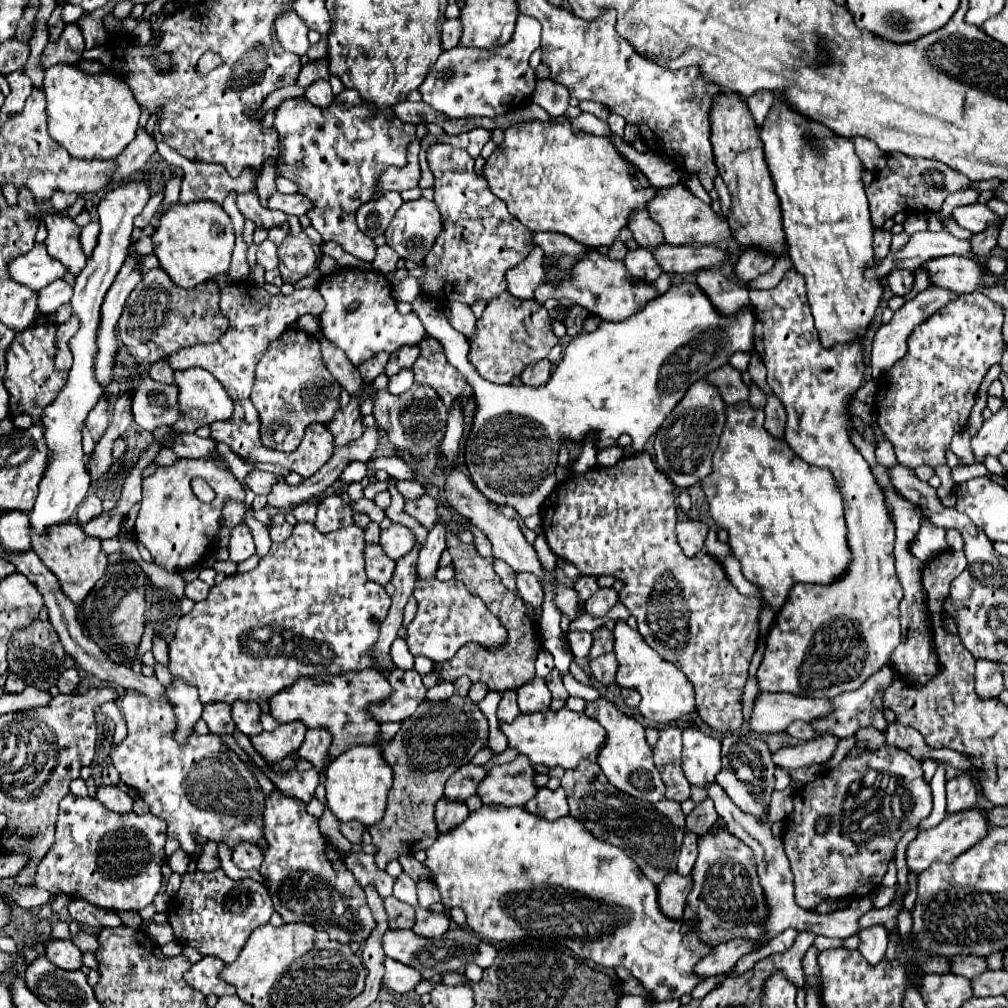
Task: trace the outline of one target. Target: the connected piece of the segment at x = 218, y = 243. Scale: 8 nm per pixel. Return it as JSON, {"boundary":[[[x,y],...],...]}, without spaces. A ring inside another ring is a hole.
{"boundary":[[[196,201],[196,203],[176,203],[160,219],[152,241],[154,255],[160,261],[160,267],[170,275],[170,279],[184,289],[192,289],[208,279],[214,279],[220,273],[226,273],[230,267],[230,257],[234,249],[234,229],[226,211],[214,201]]]}

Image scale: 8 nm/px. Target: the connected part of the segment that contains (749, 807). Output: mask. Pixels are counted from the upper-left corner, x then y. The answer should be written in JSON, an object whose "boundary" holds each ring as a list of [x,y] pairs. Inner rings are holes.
{"boundary":[[[732,733],[722,739],[722,771],[718,773],[716,781],[726,791],[726,795],[734,801],[738,809],[762,819],[762,815],[770,809],[770,797],[774,791],[774,763],[768,751],[768,745],[756,735],[748,733]]]}

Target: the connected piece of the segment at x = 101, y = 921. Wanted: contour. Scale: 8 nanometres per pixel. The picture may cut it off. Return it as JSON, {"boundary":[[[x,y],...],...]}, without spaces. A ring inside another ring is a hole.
{"boundary":[[[72,899],[68,905],[68,911],[74,921],[90,927],[120,927],[122,919],[114,911],[106,911],[94,905],[88,905],[86,901]]]}

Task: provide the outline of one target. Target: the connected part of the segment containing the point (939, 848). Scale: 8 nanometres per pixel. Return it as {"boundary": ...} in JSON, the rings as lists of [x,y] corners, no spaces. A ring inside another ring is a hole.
{"boundary":[[[970,809],[970,811],[960,811],[954,815],[948,815],[940,825],[920,831],[916,835],[914,841],[910,841],[908,849],[906,849],[906,865],[910,873],[922,873],[924,869],[928,869],[934,861],[944,861],[950,863],[954,861],[958,855],[962,855],[966,849],[970,849],[972,845],[976,845],[980,841],[980,837],[984,837],[988,831],[988,821],[984,811],[978,809]]]}

